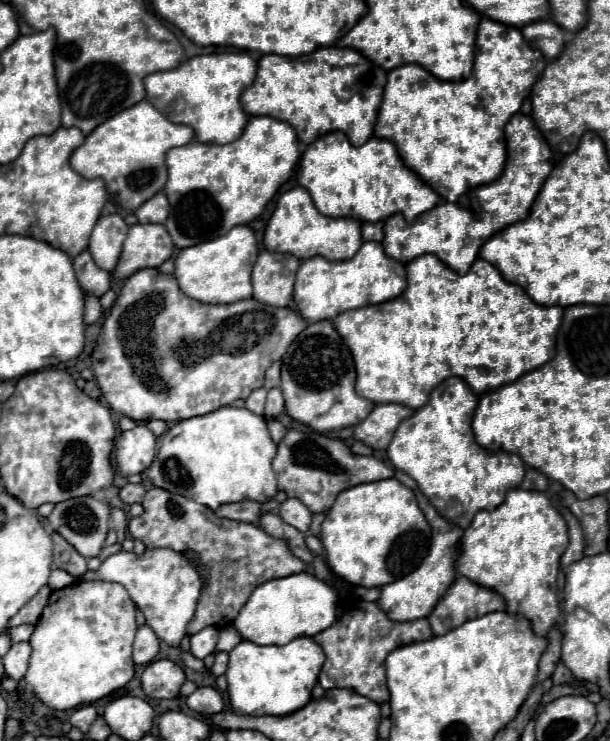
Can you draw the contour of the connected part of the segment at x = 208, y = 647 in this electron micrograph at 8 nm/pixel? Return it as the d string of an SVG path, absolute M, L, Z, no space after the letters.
M206 626L200 632L192 634L190 636L190 652L192 652L192 656L202 660L208 654L214 654L216 644L218 644L218 636L220 636L220 632L218 632L216 626Z

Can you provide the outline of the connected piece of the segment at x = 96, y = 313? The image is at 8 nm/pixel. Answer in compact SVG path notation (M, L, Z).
M88 294L88 296L86 296L86 314L84 314L84 322L86 322L86 324L94 324L102 314L104 314L104 310L102 310L102 306L100 306L100 296Z

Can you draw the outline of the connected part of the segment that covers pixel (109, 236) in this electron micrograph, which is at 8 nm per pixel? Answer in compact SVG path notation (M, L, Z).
M120 214L102 216L90 236L88 250L100 270L114 270L122 252L122 244L126 240L128 226Z

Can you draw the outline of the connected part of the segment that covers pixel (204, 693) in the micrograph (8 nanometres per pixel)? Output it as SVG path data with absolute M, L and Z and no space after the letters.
M202 686L196 688L188 698L186 698L188 706L198 712L198 714L214 714L214 712L222 712L224 708L224 700L222 694L216 688L210 686Z

